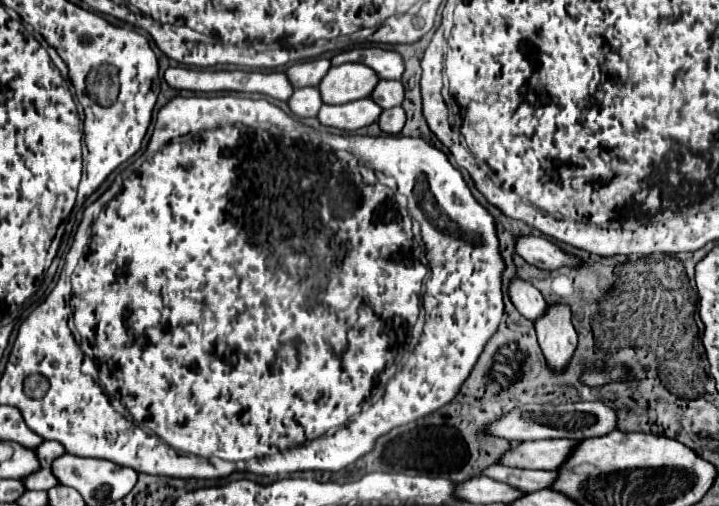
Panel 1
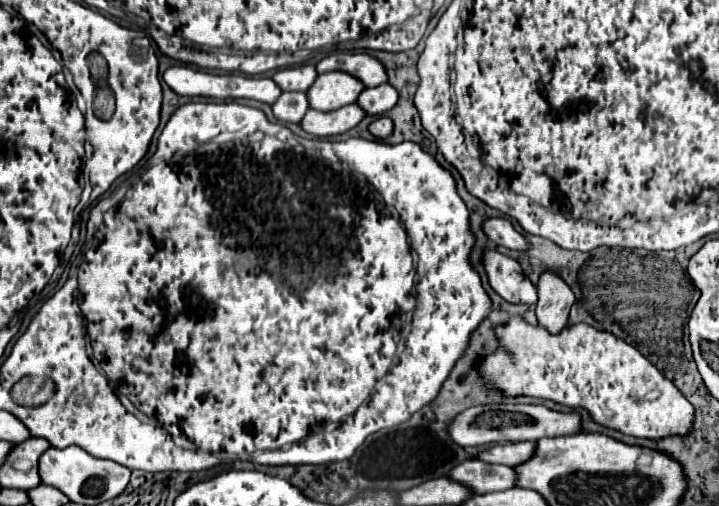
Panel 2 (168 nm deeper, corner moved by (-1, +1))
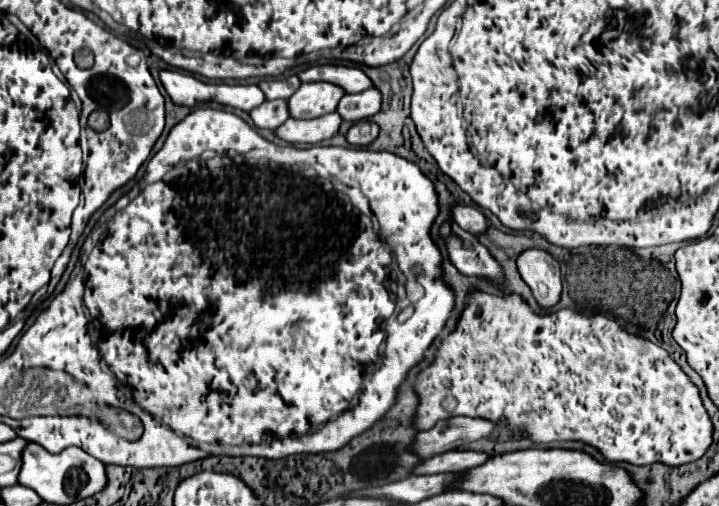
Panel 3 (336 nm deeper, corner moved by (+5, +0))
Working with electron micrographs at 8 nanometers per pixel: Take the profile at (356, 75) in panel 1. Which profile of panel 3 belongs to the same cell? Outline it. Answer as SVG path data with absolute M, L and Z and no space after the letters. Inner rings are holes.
M308 82L302 84L288 100L292 118L318 118L334 112L340 98L346 92L330 82Z

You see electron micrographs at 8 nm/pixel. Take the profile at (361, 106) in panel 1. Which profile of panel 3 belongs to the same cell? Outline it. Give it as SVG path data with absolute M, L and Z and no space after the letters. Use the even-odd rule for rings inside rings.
M330 112L326 116L314 118L314 120L298 120L298 118L288 118L276 134L290 142L290 144L318 144L322 140L332 138L342 124L342 118L338 112Z

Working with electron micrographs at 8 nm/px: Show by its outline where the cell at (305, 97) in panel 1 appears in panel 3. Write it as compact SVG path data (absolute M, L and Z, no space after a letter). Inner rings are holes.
M266 100L262 106L254 108L250 116L258 128L276 130L290 118L290 110L286 100Z

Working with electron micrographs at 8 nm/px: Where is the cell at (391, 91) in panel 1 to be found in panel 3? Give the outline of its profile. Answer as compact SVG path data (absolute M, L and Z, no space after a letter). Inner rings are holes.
M370 88L360 94L346 94L338 104L338 112L344 120L358 122L364 118L372 118L380 110L380 106L382 106L380 90Z

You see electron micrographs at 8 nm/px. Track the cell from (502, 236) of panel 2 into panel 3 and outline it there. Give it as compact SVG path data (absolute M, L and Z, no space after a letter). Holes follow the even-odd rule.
M454 206L452 218L458 226L462 226L462 230L472 232L474 236L480 236L484 234L484 230L488 230L488 218L480 210L470 206Z

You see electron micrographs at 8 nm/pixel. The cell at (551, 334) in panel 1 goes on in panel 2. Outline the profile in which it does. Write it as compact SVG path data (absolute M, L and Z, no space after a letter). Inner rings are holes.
M542 271L538 279L536 317L550 333L560 333L568 325L568 313L574 303L572 289L554 271Z

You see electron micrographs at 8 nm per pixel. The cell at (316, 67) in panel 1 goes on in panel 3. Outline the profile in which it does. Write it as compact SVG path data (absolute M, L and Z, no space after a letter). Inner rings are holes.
M286 76L286 78L266 78L260 80L260 88L266 94L266 100L276 100L276 98L284 98L288 100L300 86L300 78L298 76Z

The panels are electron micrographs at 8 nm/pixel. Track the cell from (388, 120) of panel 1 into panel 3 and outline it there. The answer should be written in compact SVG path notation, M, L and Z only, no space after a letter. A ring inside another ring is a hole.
M360 120L356 122L348 134L346 134L346 140L352 144L352 146L368 146L370 142L376 140L380 128L376 126L376 122L372 120Z

